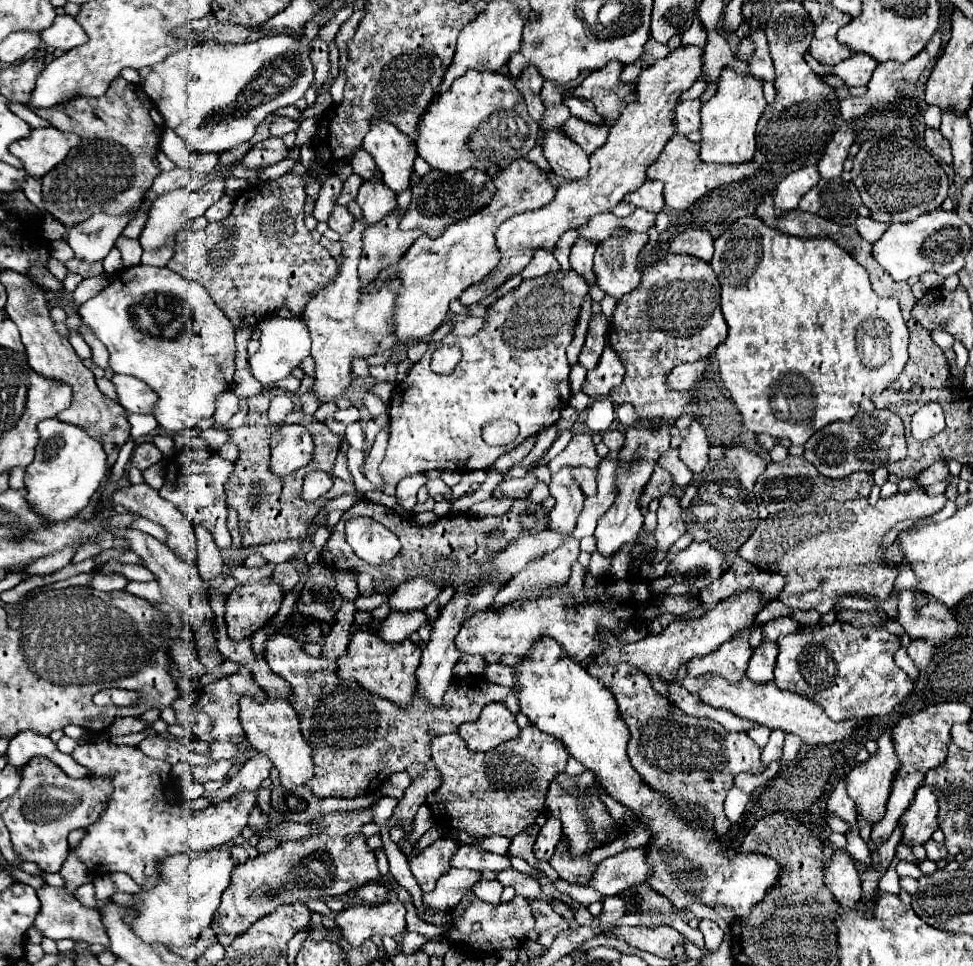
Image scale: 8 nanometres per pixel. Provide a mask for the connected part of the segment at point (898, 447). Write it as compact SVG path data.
M876 410L876 414L858 412L856 418L850 420L850 424L832 422L830 426L824 426L816 434L812 434L804 444L804 458L828 478L842 478L858 470L874 472L878 466L906 458L904 424L900 416L890 410Z

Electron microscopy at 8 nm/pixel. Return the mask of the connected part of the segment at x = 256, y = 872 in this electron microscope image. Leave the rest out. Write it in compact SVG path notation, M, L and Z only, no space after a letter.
M364 808L358 812L332 812L312 822L314 834L310 834L310 838L282 842L276 850L258 854L246 864L238 864L232 876L232 884L226 888L226 894L222 894L220 908L216 910L212 920L212 930L216 932L220 944L228 946L236 936L244 934L258 918L274 912L274 908L280 904L290 904L290 902L300 902L310 898L342 896L366 882L375 881L380 876L377 858L375 853L370 852L370 848L366 846L366 838L362 834L362 826L368 822L370 822L370 808Z

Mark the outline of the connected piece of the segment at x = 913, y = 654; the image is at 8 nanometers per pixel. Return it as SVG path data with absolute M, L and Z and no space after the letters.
M912 640L912 644L908 646L908 656L914 660L914 664L918 666L920 672L922 672L922 670L928 666L928 662L932 660L932 652L934 652L934 648L932 648L932 644L926 642L926 640Z

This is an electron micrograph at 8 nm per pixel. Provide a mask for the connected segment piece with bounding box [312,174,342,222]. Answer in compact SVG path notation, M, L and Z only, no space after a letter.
M330 174L328 180L320 188L320 194L318 194L318 200L316 200L316 206L314 206L314 212L312 212L318 222L328 220L340 190L342 190L342 180L338 178L338 174Z

